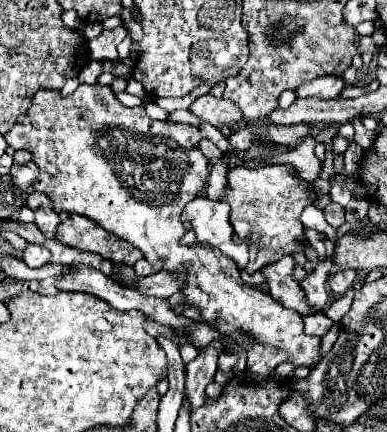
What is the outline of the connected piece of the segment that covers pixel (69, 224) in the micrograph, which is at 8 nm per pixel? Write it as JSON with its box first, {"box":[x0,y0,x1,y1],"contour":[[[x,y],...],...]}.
{"box":[55,213,141,265],"contour":[[[71,213],[67,221],[59,223],[55,239],[79,251],[101,253],[105,259],[121,265],[135,265],[141,259],[141,253],[137,253],[133,245],[125,245],[125,241],[113,233],[101,229],[99,225],[93,225],[93,221],[77,213]]]}

